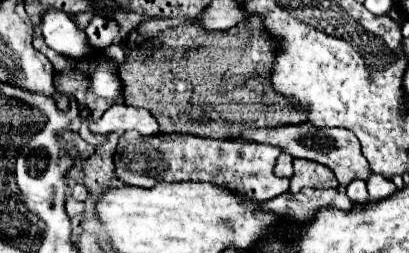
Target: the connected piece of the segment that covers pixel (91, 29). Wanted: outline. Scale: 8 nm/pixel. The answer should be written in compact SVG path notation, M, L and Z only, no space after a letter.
M94 16L90 20L90 24L86 26L86 36L90 40L90 44L100 50L100 48L108 48L112 44L112 40L120 40L124 34L122 34L122 28L112 20L112 18L100 18L100 16Z

